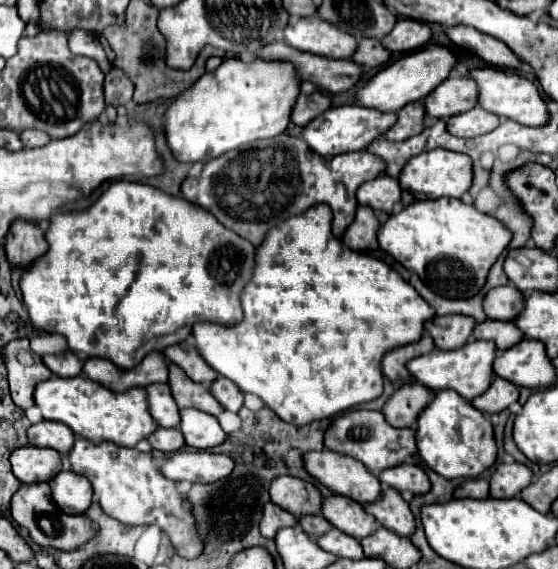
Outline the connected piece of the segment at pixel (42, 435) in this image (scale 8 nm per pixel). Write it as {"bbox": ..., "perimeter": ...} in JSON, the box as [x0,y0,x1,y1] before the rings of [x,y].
{"bbox":[27,421,75,455],"perimeter":[[[41,421],[37,425],[31,425],[27,429],[27,437],[29,437],[29,445],[49,447],[49,449],[59,451],[61,455],[69,453],[75,441],[73,431],[67,425],[57,423],[57,421]]]}

